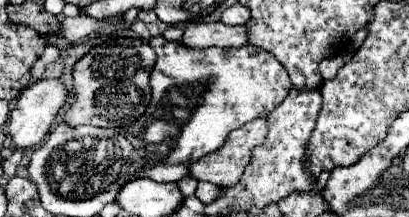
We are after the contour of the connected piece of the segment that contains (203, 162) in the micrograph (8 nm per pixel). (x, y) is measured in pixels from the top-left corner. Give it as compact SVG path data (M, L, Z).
M254 119L246 127L234 129L224 147L194 163L190 163L190 177L198 181L210 181L218 187L230 187L238 183L246 165L250 163L252 149L266 139L266 119Z

